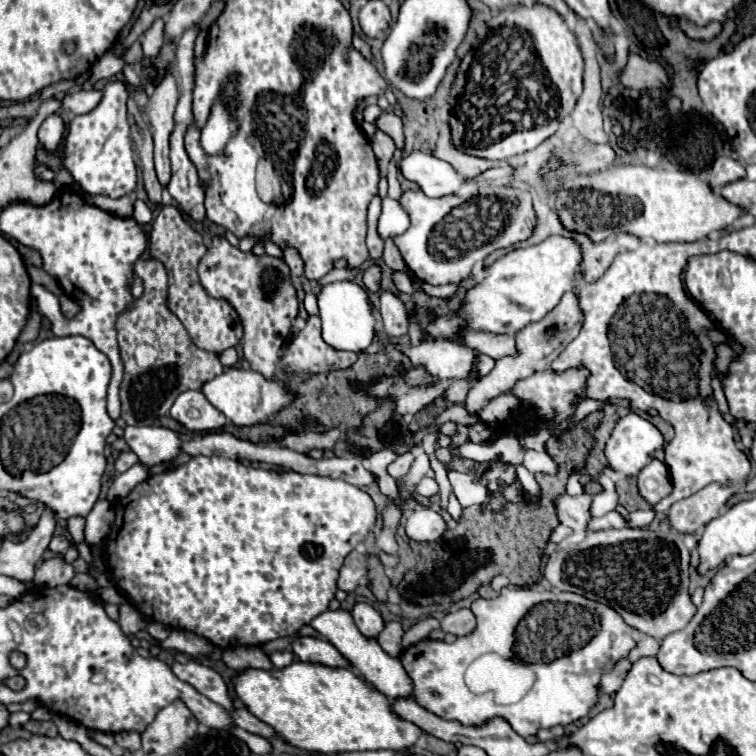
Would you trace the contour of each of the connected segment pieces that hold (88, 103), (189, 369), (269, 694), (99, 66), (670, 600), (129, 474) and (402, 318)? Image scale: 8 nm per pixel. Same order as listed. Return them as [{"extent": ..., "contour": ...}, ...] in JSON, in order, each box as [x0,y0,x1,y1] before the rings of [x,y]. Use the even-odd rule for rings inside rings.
[{"extent":[62,90,102,114],"contour":[[[98,90],[68,92],[62,100],[62,108],[72,114],[86,114],[98,106],[100,98],[102,98],[102,92],[98,92]]]},{"extent":[116,260,224,426],"contour":[[[136,260],[134,272],[144,280],[144,294],[132,302],[132,306],[122,312],[116,320],[118,344],[124,362],[124,380],[120,384],[120,402],[122,402],[122,418],[130,426],[150,426],[158,416],[166,416],[172,408],[174,400],[186,390],[200,390],[206,380],[224,372],[216,354],[200,350],[190,340],[186,328],[170,312],[166,304],[168,292],[168,276],[162,262]],[[138,344],[150,344],[158,350],[158,360],[150,368],[140,368],[134,360],[134,350]]]},{"extent":[234,660,422,752],"contour":[[[294,660],[284,670],[240,672],[234,684],[240,700],[254,716],[266,720],[288,744],[308,752],[404,750],[422,736],[416,724],[400,718],[392,710],[392,702],[352,668],[326,668]]]},{"extent":[90,52,124,82],"contour":[[[106,52],[94,66],[92,66],[92,78],[90,78],[90,82],[96,82],[98,78],[96,76],[116,76],[116,74],[120,74],[122,72],[122,68],[124,68],[124,60],[120,60],[120,58],[116,58],[112,52]]]},{"extent":[544,492,696,642],"contour":[[[566,492],[554,500],[560,522],[574,528],[574,534],[556,546],[556,552],[548,558],[544,578],[558,590],[574,592],[610,606],[628,626],[654,636],[658,642],[682,630],[696,614],[696,606],[688,592],[690,552],[682,536],[670,530],[652,532],[648,528],[588,532],[590,500],[590,494],[570,496]]]},{"extent":[108,464,148,502],"contour":[[[136,464],[130,470],[126,470],[124,474],[118,474],[108,488],[108,500],[114,502],[118,498],[128,496],[134,490],[134,486],[146,478],[148,478],[148,466],[144,466],[144,464]]]},{"extent":[380,292,408,338],"contour":[[[384,292],[380,296],[380,322],[382,332],[388,338],[396,338],[408,332],[408,314],[404,304],[390,292]]]}]

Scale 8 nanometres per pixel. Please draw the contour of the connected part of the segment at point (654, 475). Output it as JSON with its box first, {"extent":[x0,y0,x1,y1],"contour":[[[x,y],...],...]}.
{"extent":[638,458,672,504],"contour":[[[652,458],[650,464],[646,464],[638,474],[638,490],[650,504],[656,504],[668,496],[672,492],[672,484],[666,464]]]}

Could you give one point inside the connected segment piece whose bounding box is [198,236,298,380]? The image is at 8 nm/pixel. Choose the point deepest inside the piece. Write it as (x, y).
(260, 289)

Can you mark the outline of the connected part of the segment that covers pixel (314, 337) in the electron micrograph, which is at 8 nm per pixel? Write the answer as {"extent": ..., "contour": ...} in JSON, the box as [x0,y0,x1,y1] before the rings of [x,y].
{"extent":[280,316,356,374],"contour":[[[310,316],[306,326],[294,336],[286,354],[280,358],[284,372],[298,374],[298,372],[334,372],[350,368],[356,362],[356,352],[336,350],[322,338],[320,318]]]}

